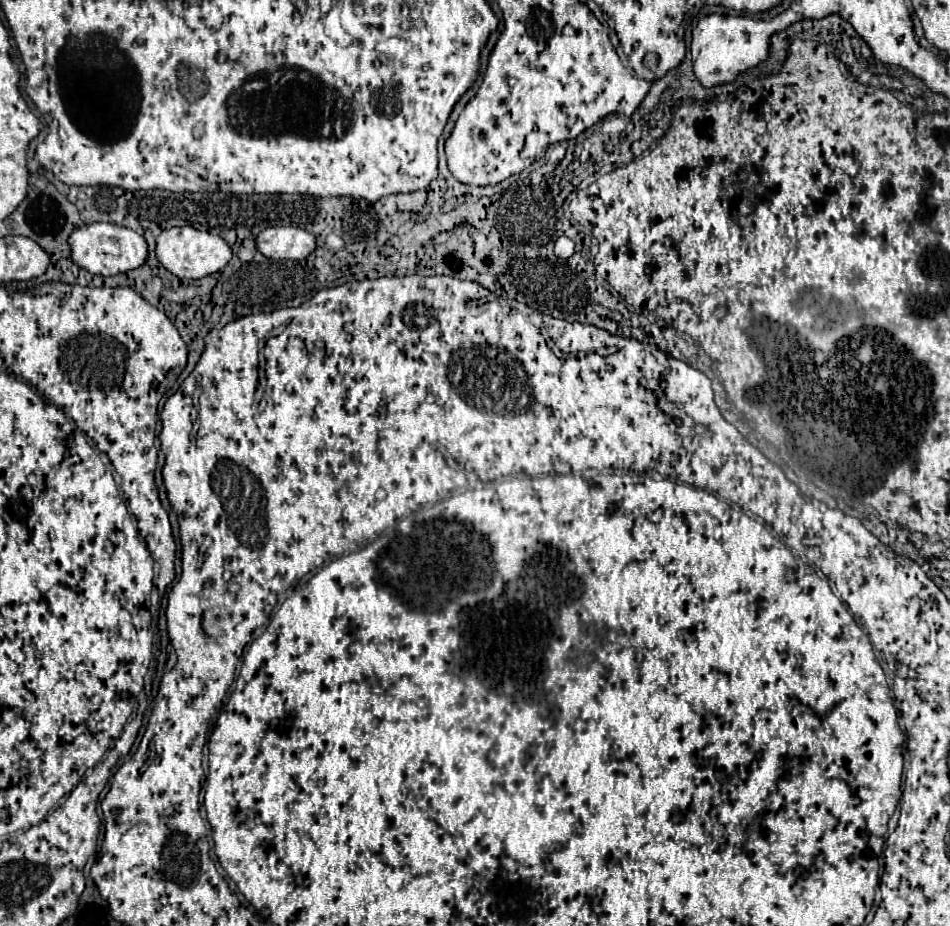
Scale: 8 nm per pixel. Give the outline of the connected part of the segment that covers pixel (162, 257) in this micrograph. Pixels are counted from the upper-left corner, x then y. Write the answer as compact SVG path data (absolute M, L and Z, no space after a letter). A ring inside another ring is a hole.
M173 227L173 229L163 231L157 237L155 253L165 269L169 269L173 275L185 277L185 279L203 279L207 275L213 275L213 273L221 271L233 257L233 251L227 241L223 241L219 235L199 231L193 227Z

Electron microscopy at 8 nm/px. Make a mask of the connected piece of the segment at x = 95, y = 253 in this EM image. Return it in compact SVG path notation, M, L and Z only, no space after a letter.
M91 223L91 225L79 227L71 233L69 245L71 245L71 259L79 267L87 269L93 275L103 275L103 277L137 269L147 261L147 255L149 255L147 241L139 233L127 227L119 227L115 223Z

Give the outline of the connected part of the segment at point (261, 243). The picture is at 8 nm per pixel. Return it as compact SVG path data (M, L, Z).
M267 227L257 237L257 249L269 259L305 259L315 247L315 235L299 227Z

